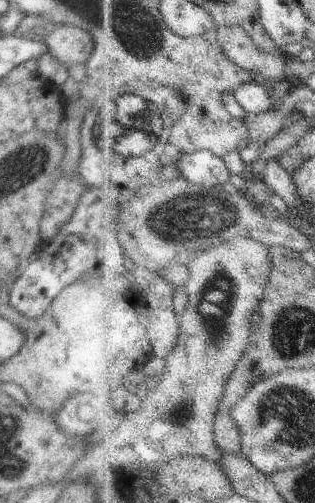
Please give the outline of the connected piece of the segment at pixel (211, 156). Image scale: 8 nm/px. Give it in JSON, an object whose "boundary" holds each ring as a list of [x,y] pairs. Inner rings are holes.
{"boundary":[[[205,149],[191,154],[180,153],[176,163],[181,175],[191,179],[198,185],[209,188],[223,186],[231,181],[231,169],[225,159],[212,150]]]}

